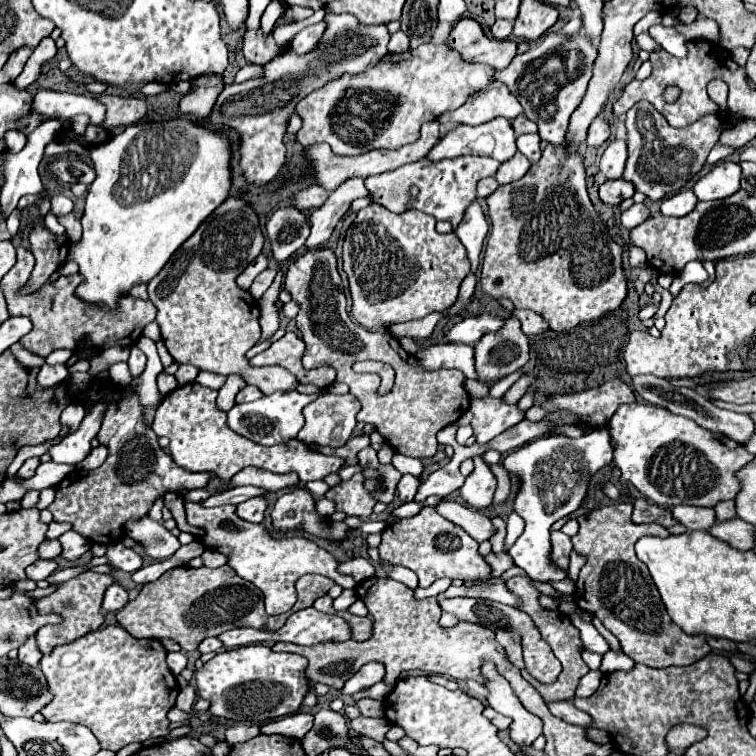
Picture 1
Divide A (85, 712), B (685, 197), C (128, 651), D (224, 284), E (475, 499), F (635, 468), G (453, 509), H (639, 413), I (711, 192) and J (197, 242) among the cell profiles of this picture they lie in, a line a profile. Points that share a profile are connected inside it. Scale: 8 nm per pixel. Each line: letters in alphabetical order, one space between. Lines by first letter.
A C
B
D J
E
F H
G
I

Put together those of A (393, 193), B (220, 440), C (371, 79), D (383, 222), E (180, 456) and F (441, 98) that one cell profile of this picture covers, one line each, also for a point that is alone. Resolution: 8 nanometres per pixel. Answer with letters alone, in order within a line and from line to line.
A
B E
C F
D

